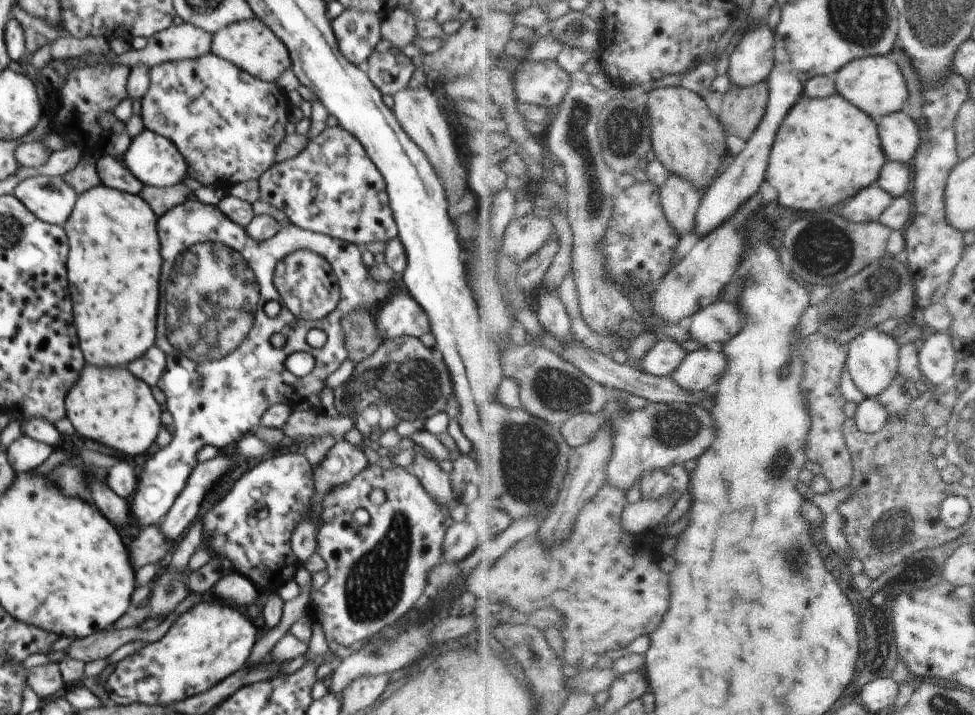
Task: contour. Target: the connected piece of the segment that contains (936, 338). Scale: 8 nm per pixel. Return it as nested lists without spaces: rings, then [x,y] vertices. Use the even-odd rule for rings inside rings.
[[[948,333],[932,334],[920,352],[921,370],[925,381],[933,385],[948,383],[958,365],[954,342]]]

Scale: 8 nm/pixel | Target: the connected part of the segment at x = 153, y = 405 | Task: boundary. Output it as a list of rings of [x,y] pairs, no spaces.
[[[86,365],[79,380],[68,392],[65,399],[65,417],[70,420],[75,431],[82,437],[98,441],[107,447],[126,453],[128,456],[140,456],[152,447],[157,440],[161,423],[161,409],[152,395],[150,387],[135,378],[126,367],[96,367]]]

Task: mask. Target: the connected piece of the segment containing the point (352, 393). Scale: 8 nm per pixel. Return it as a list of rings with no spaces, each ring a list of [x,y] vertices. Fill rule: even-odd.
[[[418,337],[389,339],[369,358],[356,363],[350,379],[334,390],[335,406],[340,415],[378,423],[385,436],[401,421],[424,420],[446,411],[452,397],[450,382],[442,358],[436,358],[434,350],[426,348]]]

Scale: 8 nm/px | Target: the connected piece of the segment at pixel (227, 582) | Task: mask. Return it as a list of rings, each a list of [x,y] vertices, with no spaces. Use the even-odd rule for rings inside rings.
[[[238,571],[224,576],[212,588],[214,595],[232,606],[248,606],[259,602],[255,585]]]

